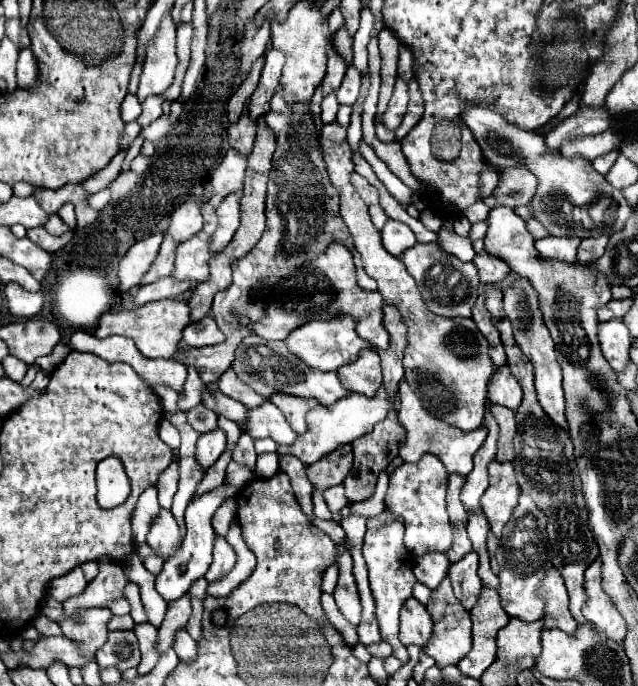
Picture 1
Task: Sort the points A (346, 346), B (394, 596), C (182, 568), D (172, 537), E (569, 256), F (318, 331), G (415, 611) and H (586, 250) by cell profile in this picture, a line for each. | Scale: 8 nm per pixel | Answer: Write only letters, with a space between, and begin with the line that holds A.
A F
B
C
D
E
G
H

